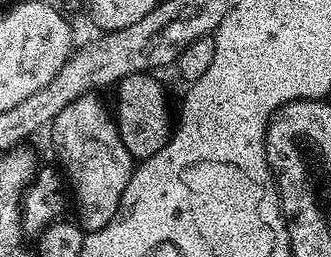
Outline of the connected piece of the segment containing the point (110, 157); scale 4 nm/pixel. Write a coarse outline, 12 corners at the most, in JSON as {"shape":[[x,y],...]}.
{"shape":[[82,94],[49,127],[78,225],[114,218],[133,169],[112,111]]}

